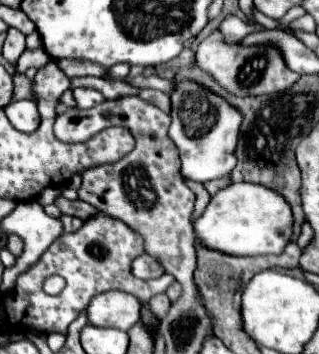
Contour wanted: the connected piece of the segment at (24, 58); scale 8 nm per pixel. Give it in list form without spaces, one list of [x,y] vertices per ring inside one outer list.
[[[43,47],[34,50],[26,49],[17,62],[16,70],[20,73],[25,73],[26,70],[31,67],[40,69],[51,60],[52,58],[47,54]]]

